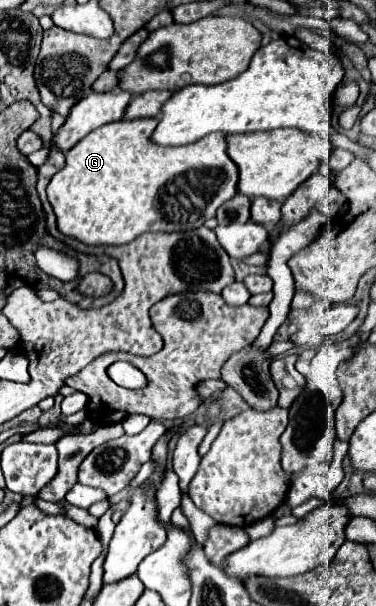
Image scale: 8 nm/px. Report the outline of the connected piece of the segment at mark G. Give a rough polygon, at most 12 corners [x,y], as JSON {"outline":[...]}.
{"outline":[[114,121],[46,191],[84,245],[202,227],[236,195],[222,133]]}

